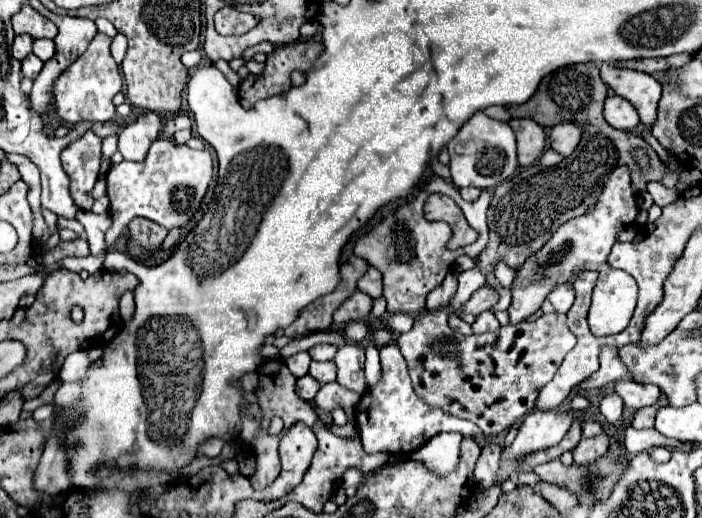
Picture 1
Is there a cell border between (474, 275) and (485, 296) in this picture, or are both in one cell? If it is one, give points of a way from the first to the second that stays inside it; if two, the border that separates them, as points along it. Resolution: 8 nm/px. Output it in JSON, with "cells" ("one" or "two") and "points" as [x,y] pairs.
{"cells":"two","points":[[462,311],[463,304],[467,303],[467,300],[470,299],[472,293],[480,289],[480,287],[483,287],[485,286],[485,284],[487,284]]}

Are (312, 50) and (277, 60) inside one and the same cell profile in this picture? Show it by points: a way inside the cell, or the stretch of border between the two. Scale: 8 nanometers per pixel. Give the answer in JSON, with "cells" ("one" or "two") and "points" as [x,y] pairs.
{"cells":"one","points":[[302,46],[277,59]]}

